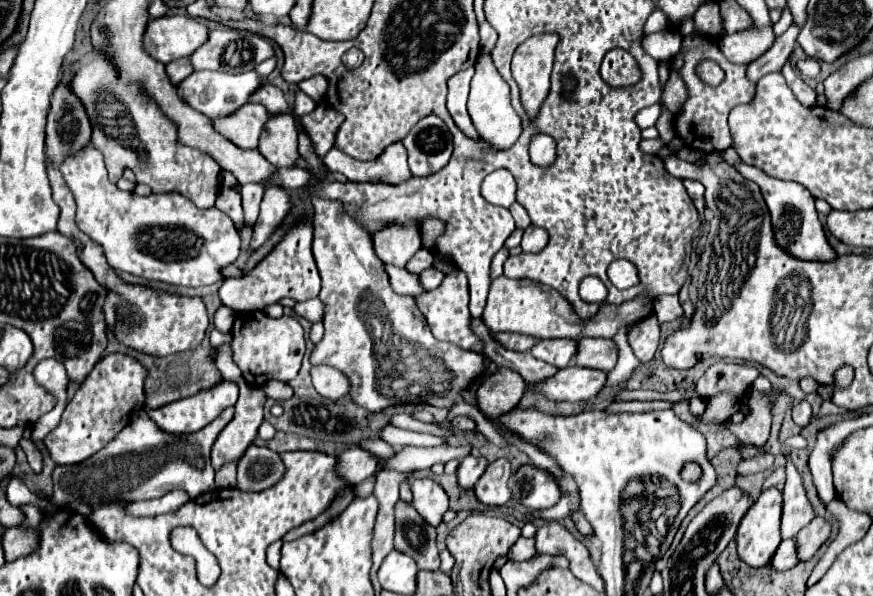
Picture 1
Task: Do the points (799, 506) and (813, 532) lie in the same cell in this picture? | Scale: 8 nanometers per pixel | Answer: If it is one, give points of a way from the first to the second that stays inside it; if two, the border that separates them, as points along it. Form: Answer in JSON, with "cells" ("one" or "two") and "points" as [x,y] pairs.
{"cells":"two","points":[[795,538],[795,536],[804,527],[806,527],[808,523],[811,523],[812,519],[814,519],[815,517]]}

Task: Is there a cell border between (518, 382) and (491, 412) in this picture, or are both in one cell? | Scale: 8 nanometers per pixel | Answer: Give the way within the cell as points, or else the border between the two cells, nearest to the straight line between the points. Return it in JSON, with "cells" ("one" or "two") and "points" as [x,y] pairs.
{"cells":"one","points":[[497,392]]}

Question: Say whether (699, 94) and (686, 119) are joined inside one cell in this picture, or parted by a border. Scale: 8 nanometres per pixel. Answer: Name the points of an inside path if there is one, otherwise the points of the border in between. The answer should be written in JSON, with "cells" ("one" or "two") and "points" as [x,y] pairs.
{"cells":"one","points":[[693,106]]}

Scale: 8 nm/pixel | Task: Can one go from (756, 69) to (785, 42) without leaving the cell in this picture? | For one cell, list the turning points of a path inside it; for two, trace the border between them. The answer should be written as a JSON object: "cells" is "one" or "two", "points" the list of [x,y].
{"cells":"one","points":[[756,68],[777,48]]}

